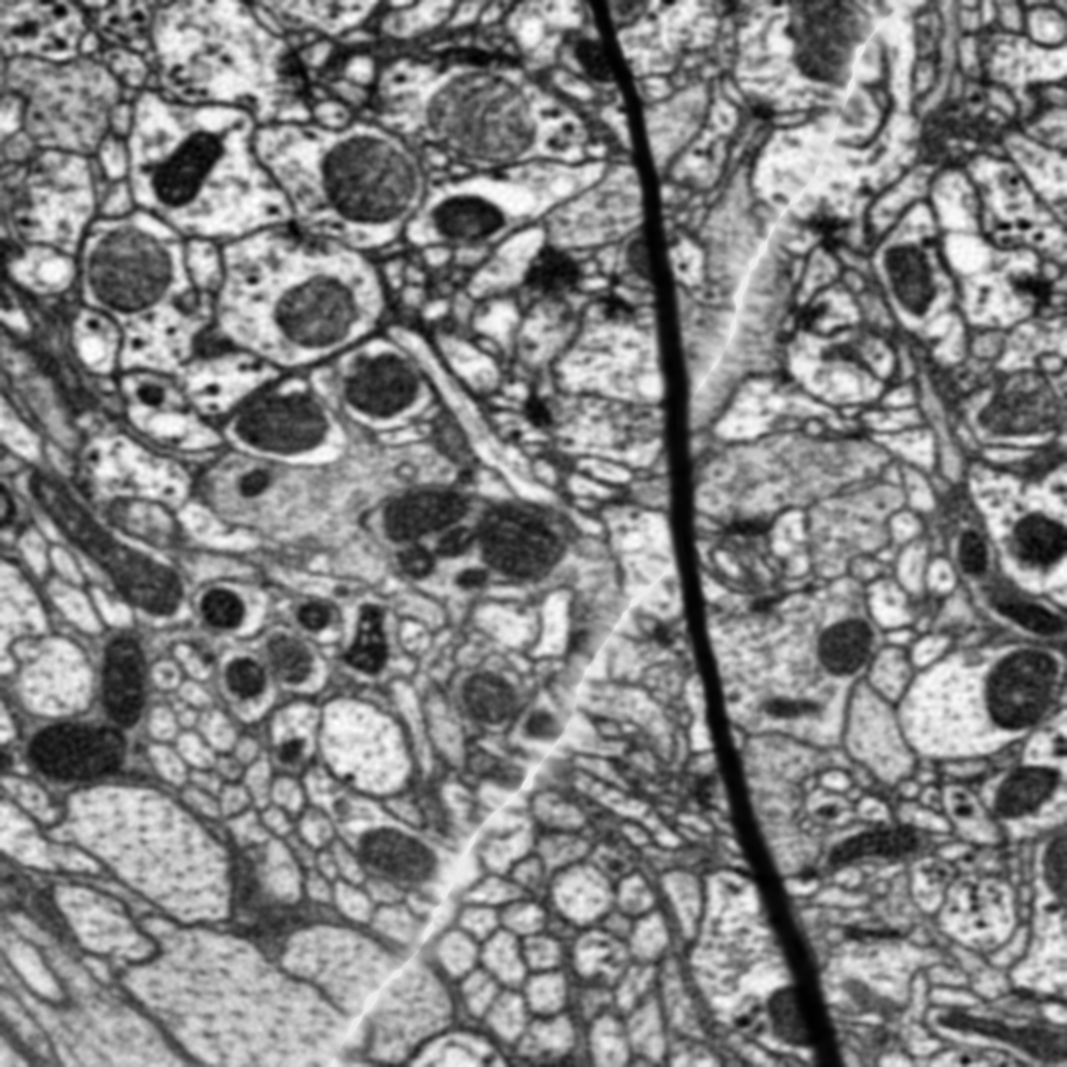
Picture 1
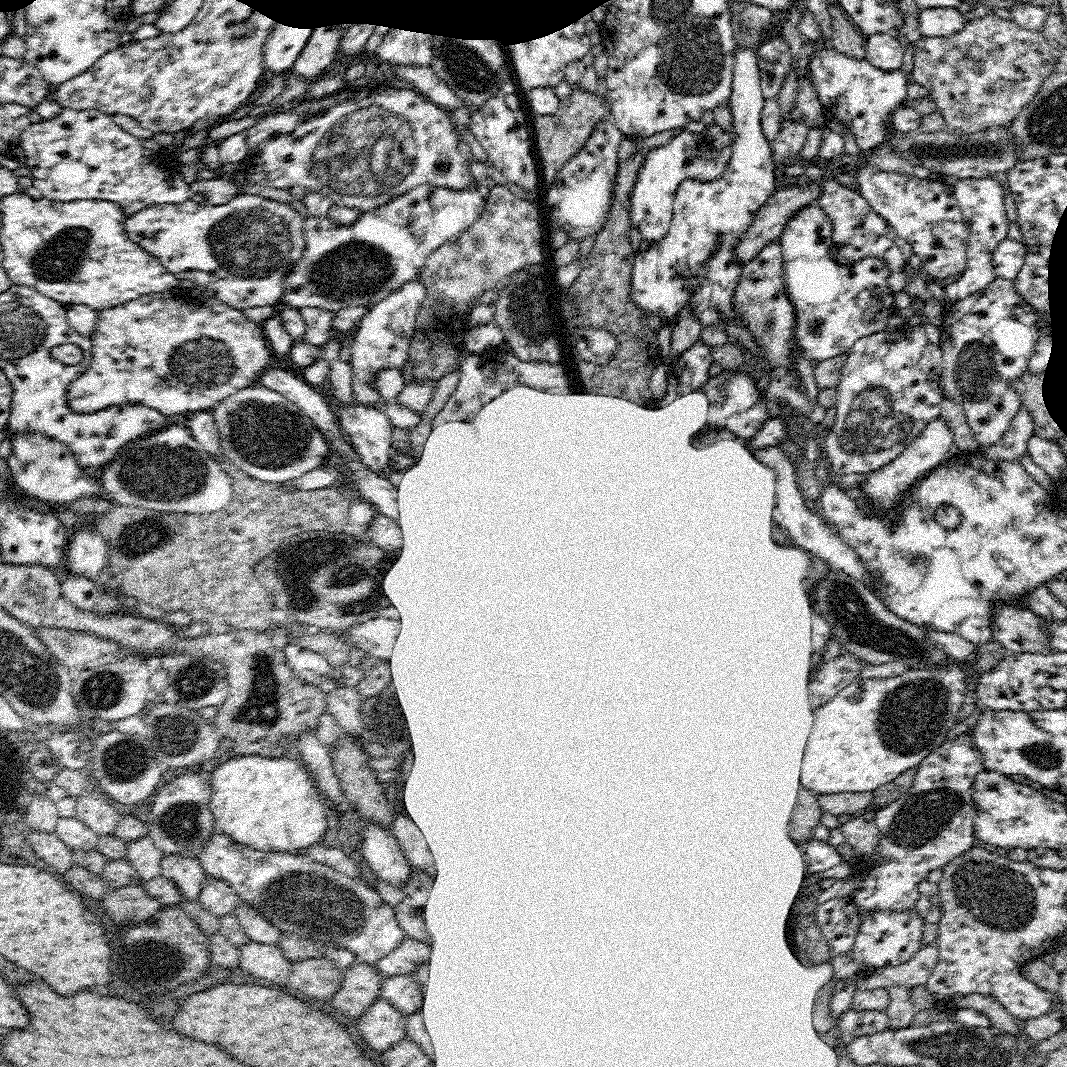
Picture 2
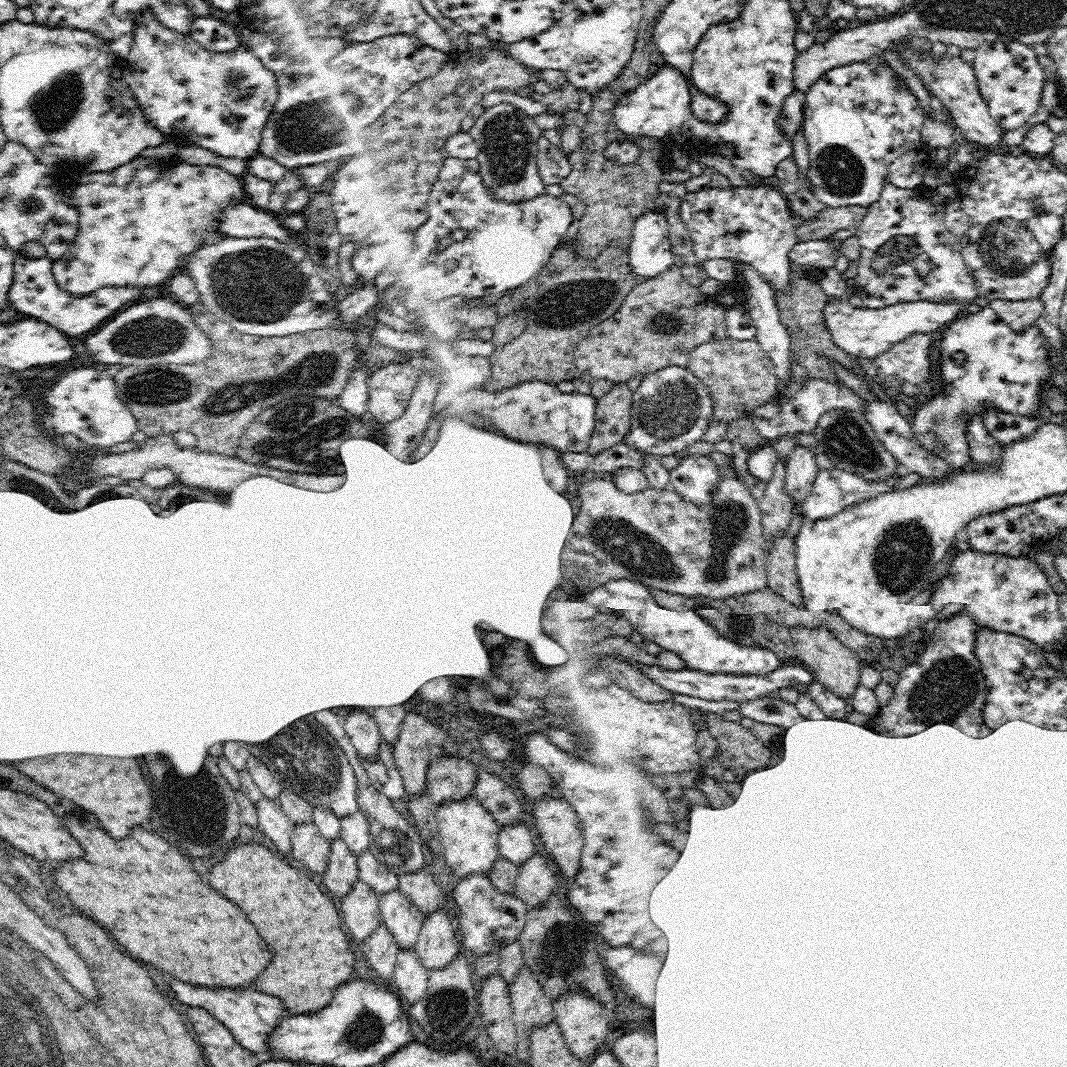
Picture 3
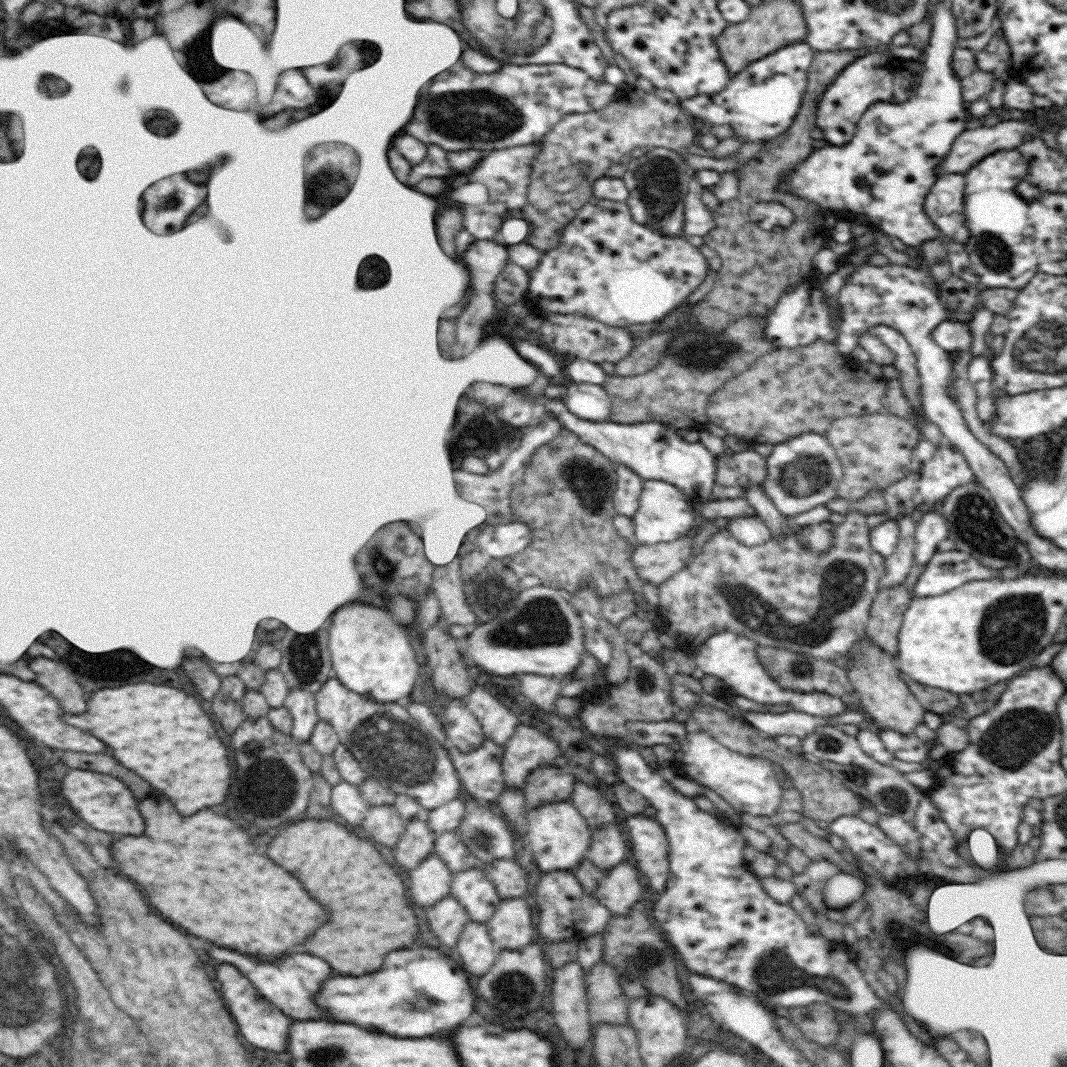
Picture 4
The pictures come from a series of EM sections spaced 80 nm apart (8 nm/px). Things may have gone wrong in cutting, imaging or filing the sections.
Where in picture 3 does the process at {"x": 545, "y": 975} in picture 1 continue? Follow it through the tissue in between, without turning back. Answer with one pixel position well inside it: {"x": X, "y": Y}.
{"x": 436, "y": 945}

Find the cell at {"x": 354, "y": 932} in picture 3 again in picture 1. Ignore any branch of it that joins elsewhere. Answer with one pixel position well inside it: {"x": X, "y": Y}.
{"x": 457, "y": 953}

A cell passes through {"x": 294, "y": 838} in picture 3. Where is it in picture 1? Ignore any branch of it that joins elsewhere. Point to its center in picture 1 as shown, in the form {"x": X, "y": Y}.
{"x": 397, "y": 923}

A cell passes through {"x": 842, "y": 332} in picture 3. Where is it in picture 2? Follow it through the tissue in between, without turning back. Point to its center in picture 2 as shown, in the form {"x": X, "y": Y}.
{"x": 884, "y": 488}

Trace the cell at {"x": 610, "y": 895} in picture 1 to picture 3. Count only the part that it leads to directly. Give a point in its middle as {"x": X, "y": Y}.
{"x": 468, "y": 834}

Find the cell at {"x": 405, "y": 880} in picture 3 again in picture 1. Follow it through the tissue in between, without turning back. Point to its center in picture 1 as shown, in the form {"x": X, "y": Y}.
{"x": 543, "y": 951}

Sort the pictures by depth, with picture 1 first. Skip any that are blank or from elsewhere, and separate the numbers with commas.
1, 2, 4, 3

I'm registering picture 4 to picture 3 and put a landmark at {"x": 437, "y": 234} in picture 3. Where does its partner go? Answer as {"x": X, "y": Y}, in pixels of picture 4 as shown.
{"x": 569, "y": 261}

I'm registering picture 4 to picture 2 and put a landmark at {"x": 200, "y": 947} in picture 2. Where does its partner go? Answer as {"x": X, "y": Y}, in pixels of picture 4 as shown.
{"x": 305, "y": 777}

